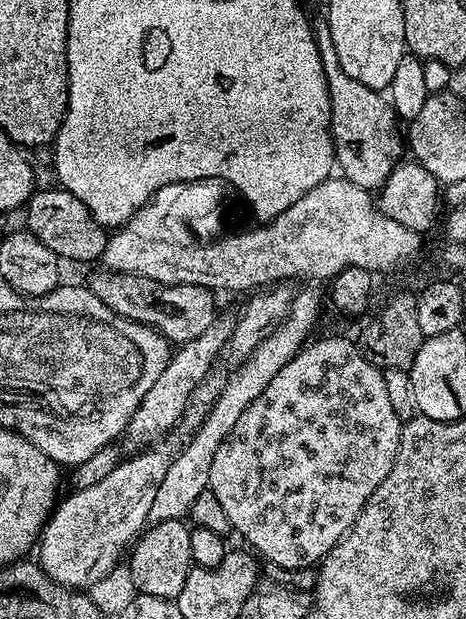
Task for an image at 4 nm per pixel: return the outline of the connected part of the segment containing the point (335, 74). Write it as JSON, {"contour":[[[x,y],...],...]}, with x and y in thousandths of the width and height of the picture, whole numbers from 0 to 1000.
{"contour":[[[687,29],[687,34],[676,34],[674,50],[708,152],[712,237],[727,283],[760,294],[760,300],[815,307],[871,246],[861,195],[824,149],[805,149],[794,145],[794,139],[777,139],[777,132],[751,126],[751,120],[734,113],[725,87],[717,81],[717,61],[708,61],[702,31]]]}

